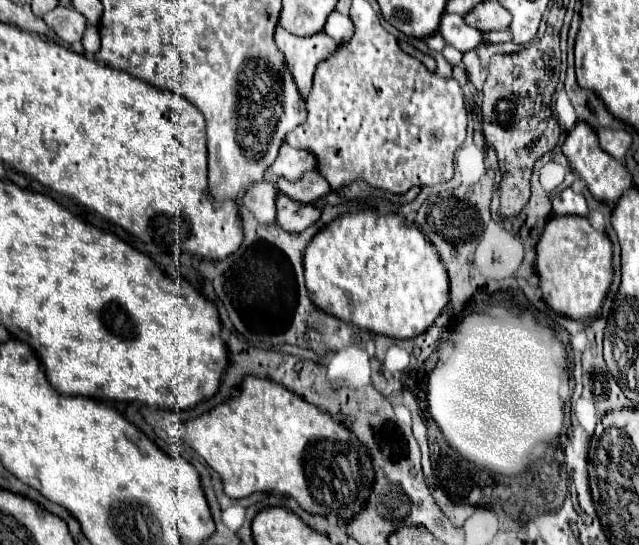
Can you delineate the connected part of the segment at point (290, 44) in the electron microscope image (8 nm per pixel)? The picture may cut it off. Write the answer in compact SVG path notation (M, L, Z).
M283 27L275 29L275 43L285 55L285 65L295 79L299 95L307 99L317 63L329 57L337 49L337 43L331 37L327 37L323 31L313 37L301 39L287 33Z

